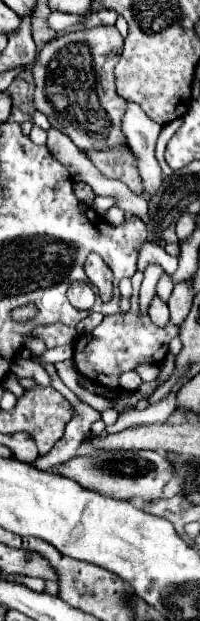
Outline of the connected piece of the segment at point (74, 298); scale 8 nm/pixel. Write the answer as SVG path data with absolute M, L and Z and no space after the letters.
M72 282L68 288L70 304L79 310L88 310L94 304L94 292L86 282Z

